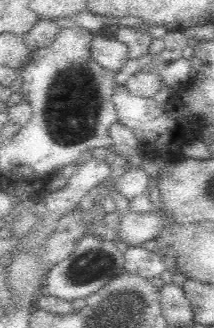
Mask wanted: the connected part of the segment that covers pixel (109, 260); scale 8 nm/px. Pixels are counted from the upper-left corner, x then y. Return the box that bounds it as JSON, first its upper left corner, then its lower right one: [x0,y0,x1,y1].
[44,233,125,302]

